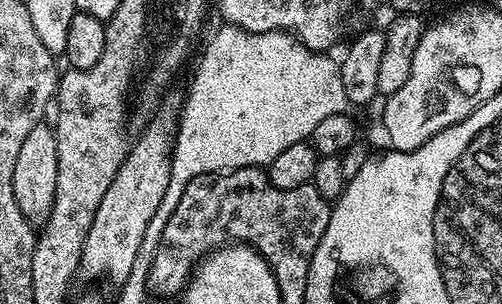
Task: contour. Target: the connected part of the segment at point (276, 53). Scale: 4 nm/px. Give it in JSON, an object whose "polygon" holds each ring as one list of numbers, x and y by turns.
{"polygon":[[224,23,221,26,221,29,213,35,212,42,205,47,204,54,200,57,200,66,196,69,196,78,193,79,192,86,188,89,188,102,184,105,184,118,182,116,179,118,176,145,172,148,170,183,166,183,166,195,162,195,162,203,158,203,158,211,154,211,154,219,150,219,150,224,146,226,146,235,142,235,142,247,138,247,138,259,132,268,135,276,147,278,150,263,154,261,154,255,160,244,162,244,162,231,166,227,166,219,170,219,170,215,174,215,174,207,178,207,178,199,182,199,182,191,186,191,186,187,194,178,207,173,223,173,230,169,241,169,251,165,267,167,274,159,278,159,281,151,286,151,286,147,291,147,292,144,299,141,309,140,314,127,318,127,318,123,322,123,322,119,327,119,330,115,349,112,350,104,346,97,346,87,342,87,340,67,335,60,332,62,328,58,331,56,324,53,315,53,313,49,306,48,291,33,248,33,244,29,239,29,236,25]]}

